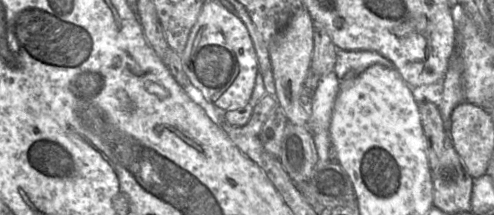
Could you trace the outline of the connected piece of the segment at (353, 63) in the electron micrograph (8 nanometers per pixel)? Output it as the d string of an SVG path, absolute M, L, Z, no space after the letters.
M338 50L334 72L341 80L347 72L355 72L358 75L374 64L394 68L390 60L374 51Z

